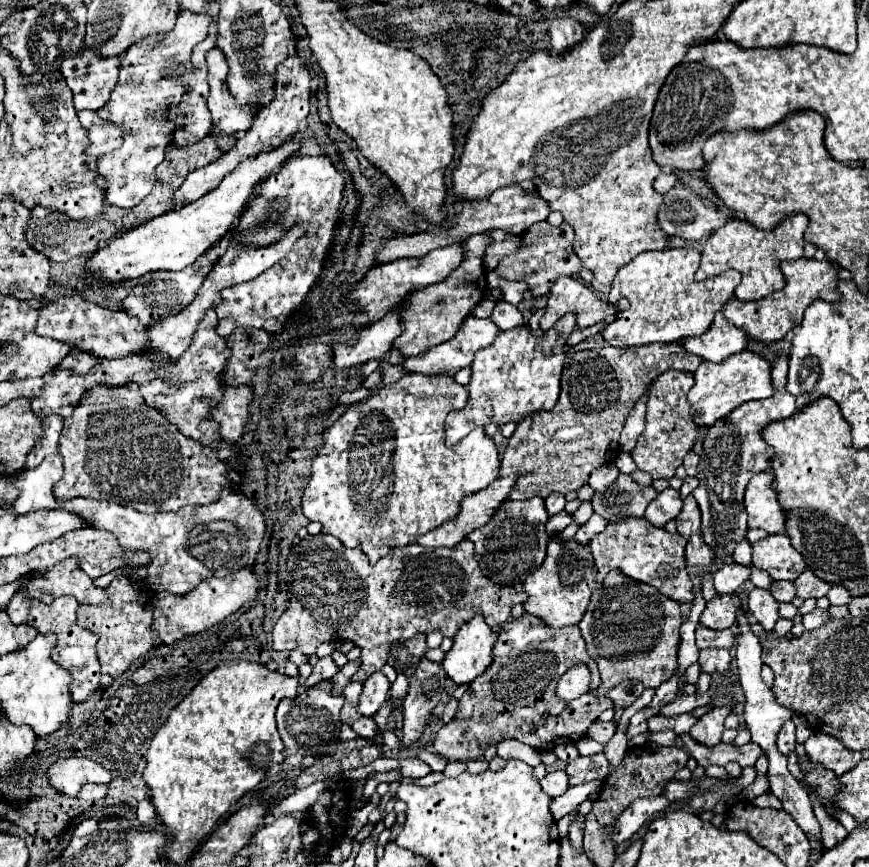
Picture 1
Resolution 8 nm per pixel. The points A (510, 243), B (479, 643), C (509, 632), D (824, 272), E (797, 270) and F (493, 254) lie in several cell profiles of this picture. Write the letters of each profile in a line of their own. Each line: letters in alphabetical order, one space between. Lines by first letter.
A F
B
C
D E

